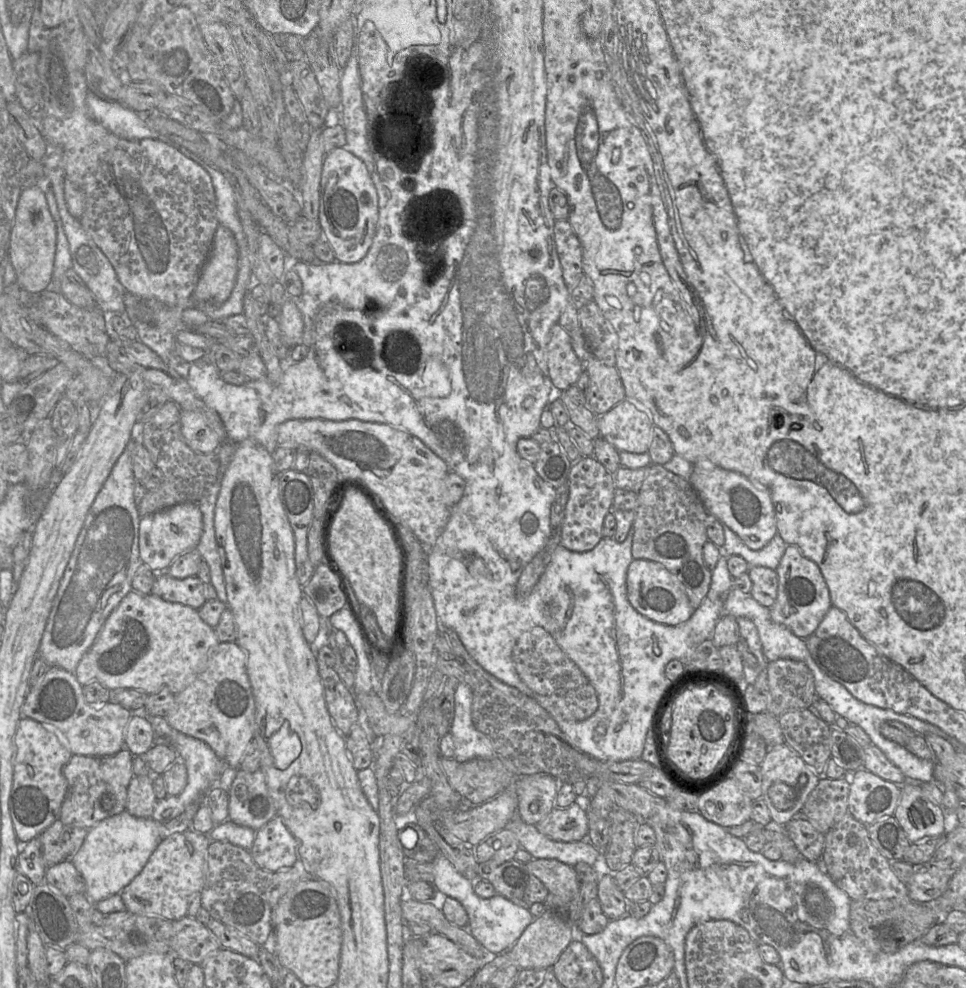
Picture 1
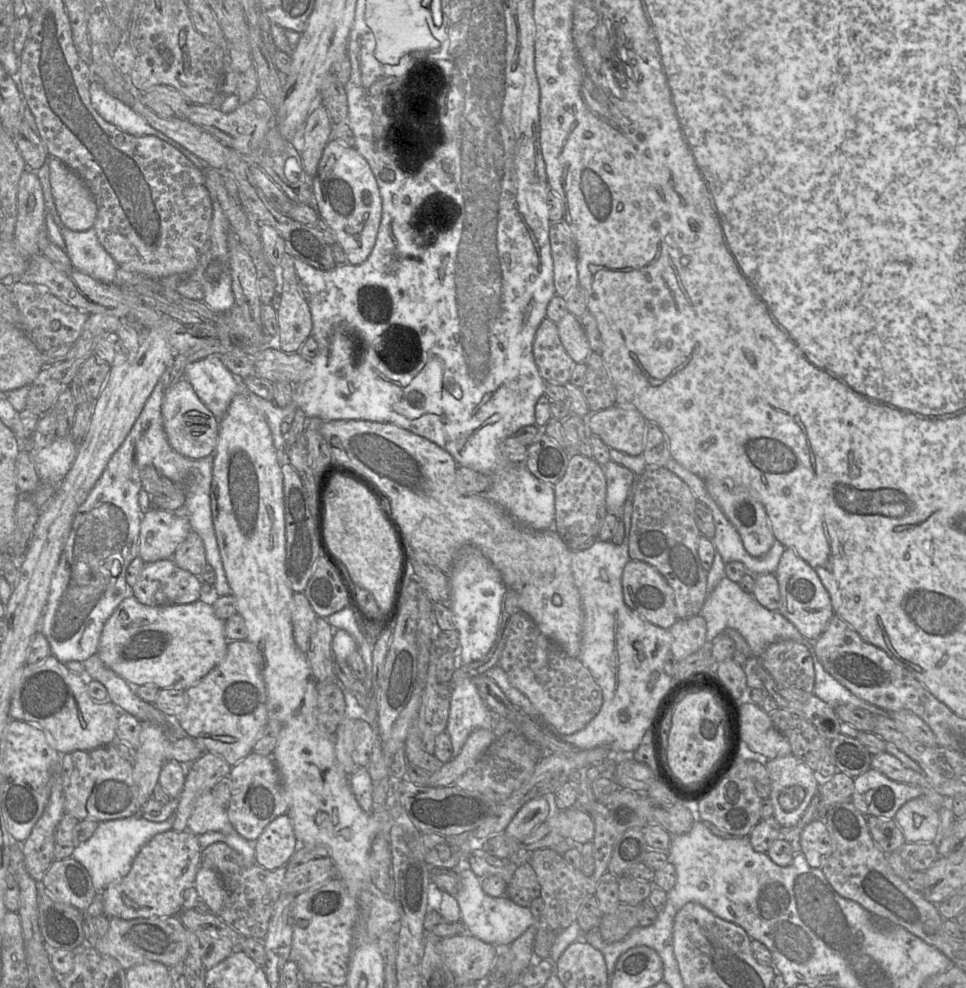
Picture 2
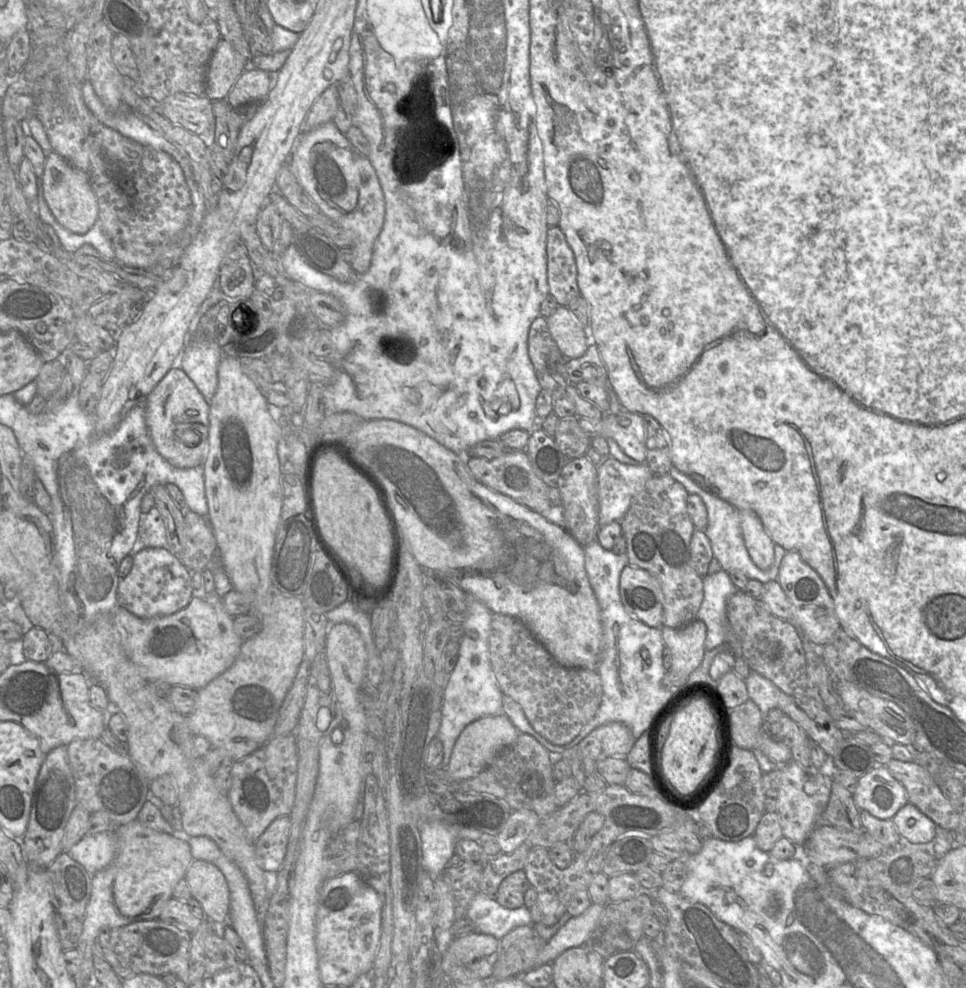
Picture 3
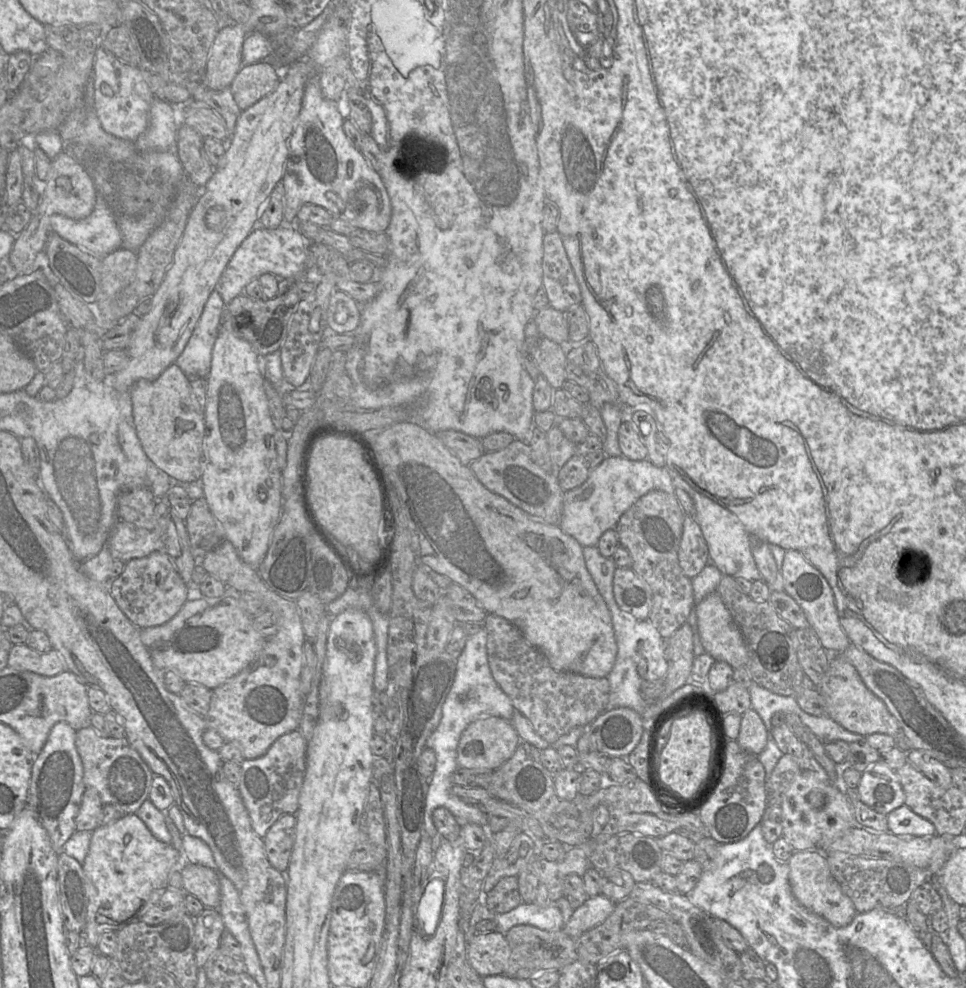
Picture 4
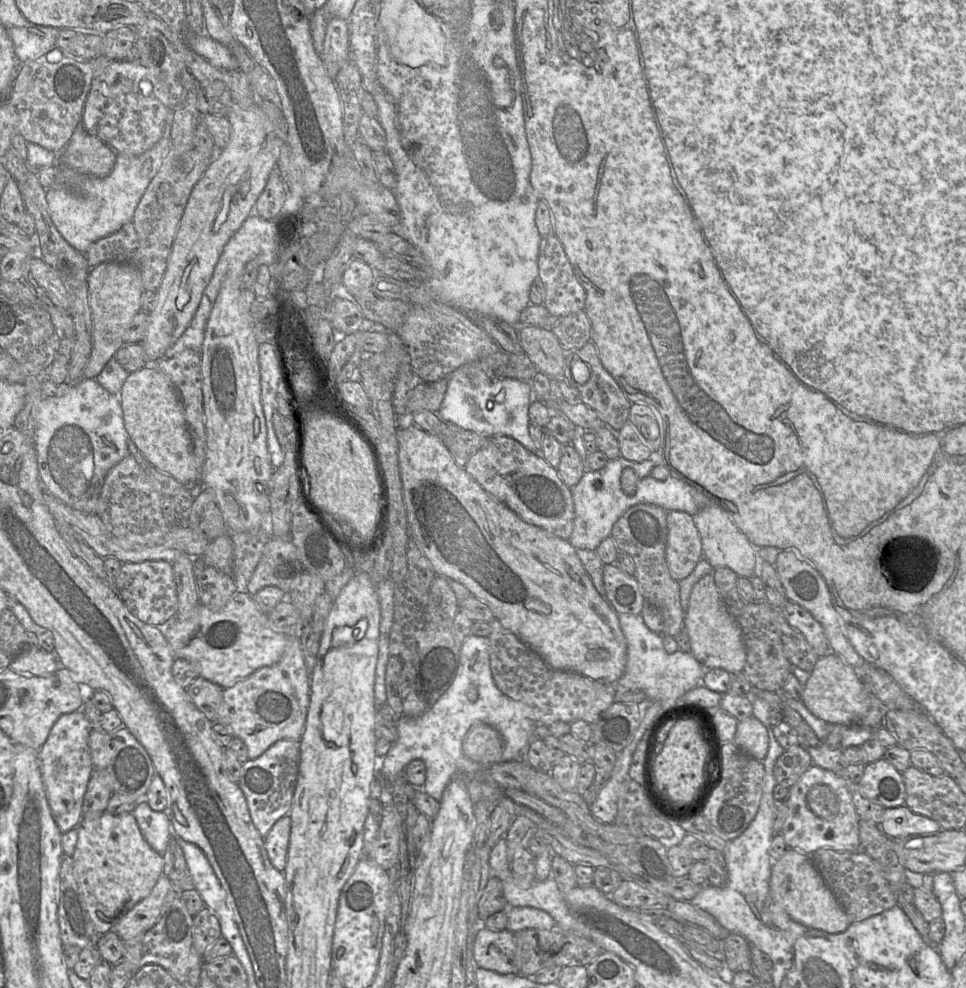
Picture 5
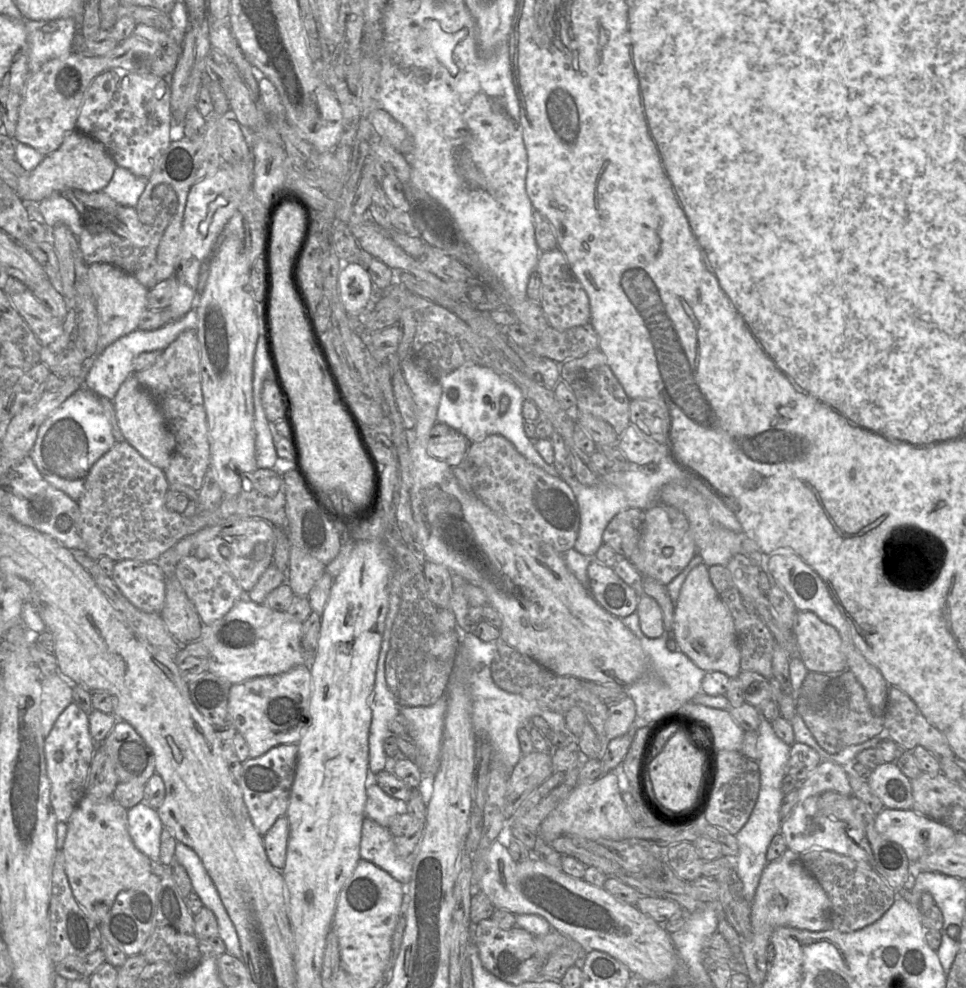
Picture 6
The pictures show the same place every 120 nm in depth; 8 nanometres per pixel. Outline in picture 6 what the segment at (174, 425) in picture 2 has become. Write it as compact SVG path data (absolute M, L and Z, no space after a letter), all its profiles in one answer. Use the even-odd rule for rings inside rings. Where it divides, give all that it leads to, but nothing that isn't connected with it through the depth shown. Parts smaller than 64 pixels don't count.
M134 374L121 384L112 402L125 441L153 466L161 470L167 468L175 449L175 438L168 429L156 400L139 384Z

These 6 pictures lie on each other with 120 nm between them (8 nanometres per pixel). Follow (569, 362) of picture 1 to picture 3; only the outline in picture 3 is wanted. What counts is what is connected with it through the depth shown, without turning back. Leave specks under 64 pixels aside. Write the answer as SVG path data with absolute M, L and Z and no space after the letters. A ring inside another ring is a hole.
M538 315L528 331L528 355L536 371L546 371L553 375L559 385L567 382L564 375L566 359L553 340L546 318Z

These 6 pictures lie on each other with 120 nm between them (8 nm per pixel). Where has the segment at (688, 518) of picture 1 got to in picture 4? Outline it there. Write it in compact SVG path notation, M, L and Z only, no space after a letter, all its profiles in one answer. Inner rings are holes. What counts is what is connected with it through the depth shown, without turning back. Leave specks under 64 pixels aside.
M653 490L639 498L620 517L615 529L619 544L626 547L632 558L632 569L649 586L651 590L651 610L648 620L657 629L662 638L671 637L674 632L685 624L694 607L692 581L682 571L678 551L681 540L683 521L687 516L674 493Z

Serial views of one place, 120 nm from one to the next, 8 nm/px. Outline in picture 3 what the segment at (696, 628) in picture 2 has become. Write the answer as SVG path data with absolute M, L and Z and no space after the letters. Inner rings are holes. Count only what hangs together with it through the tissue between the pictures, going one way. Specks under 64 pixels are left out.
M694 619L682 627L661 627L664 645L672 656L669 671L678 675L689 676L696 670L703 659L707 628L703 621Z

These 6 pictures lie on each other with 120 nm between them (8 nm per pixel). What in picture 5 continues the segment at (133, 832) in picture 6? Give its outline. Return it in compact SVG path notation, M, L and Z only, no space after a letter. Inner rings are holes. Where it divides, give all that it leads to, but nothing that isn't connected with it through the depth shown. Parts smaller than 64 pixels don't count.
M143 799L136 803L132 815L150 847L157 853L163 854L172 837L170 822L165 812L152 810Z

